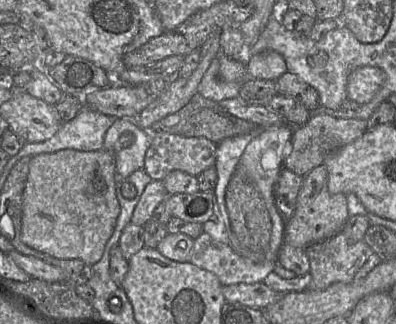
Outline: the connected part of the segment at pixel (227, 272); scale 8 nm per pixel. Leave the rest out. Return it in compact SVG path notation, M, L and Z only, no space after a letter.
M206 232L194 239L190 262L215 274L223 286L263 282L275 264L254 263L237 254L230 244L221 243Z

